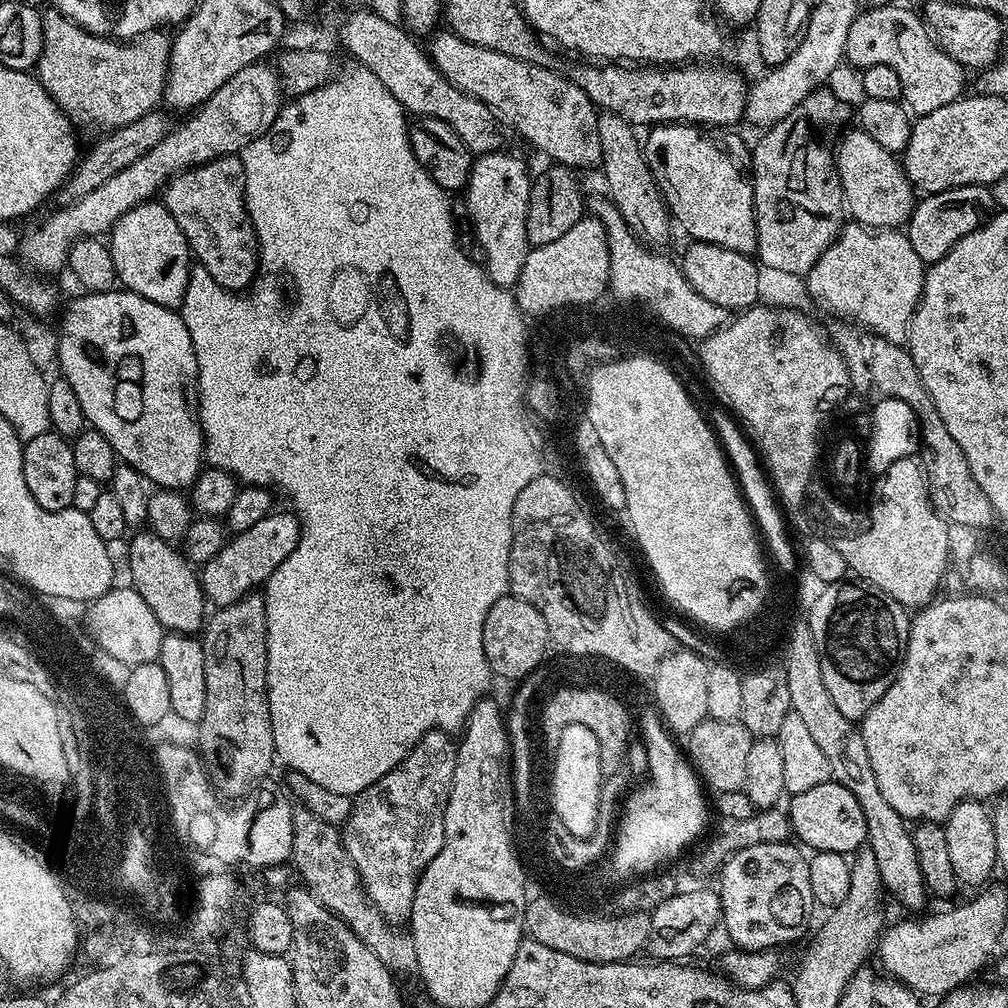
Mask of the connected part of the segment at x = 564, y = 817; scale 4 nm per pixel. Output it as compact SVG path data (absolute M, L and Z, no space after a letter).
M566 724L559 729L560 737L556 740L556 761L552 764L552 808L554 816L561 820L573 838L591 837L596 830L596 815L600 805L600 747L594 733L586 726Z

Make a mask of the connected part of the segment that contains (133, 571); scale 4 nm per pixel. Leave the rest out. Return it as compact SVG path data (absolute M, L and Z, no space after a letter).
M140 530L133 536L136 537L132 541L127 541L128 572L132 575L131 587L135 588L142 602L146 602L150 610L154 610L154 618L158 618L160 625L169 633L199 633L206 623L206 597L204 589L200 586L197 569L192 569L193 565L172 549L175 547L155 532Z

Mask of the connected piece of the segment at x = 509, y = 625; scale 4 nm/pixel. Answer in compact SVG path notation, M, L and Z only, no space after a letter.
M505 594L490 606L486 622L482 626L482 646L488 664L497 677L520 682L532 671L545 663L544 655L550 649L546 618L530 602Z

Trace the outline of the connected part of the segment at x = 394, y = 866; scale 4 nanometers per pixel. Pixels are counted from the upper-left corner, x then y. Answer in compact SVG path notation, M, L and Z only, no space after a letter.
M440 729L427 732L398 767L388 771L379 782L371 784L355 797L353 804L356 805L353 806L348 821L342 825L345 852L360 875L367 900L393 925L403 925L411 917L418 882L438 850L442 850L444 815L453 786L457 747L455 739L449 733Z

